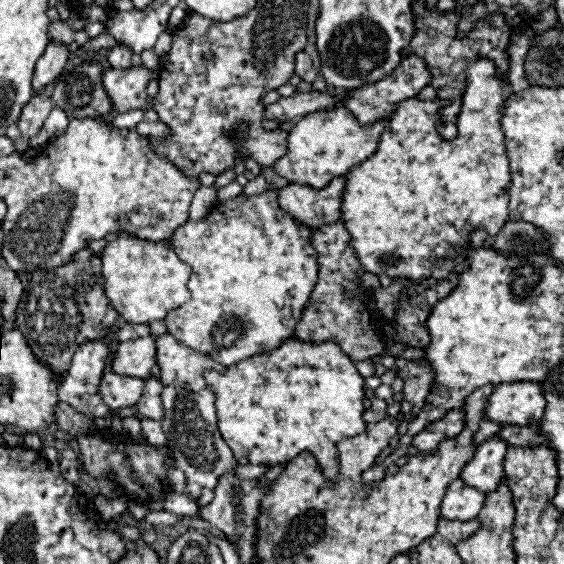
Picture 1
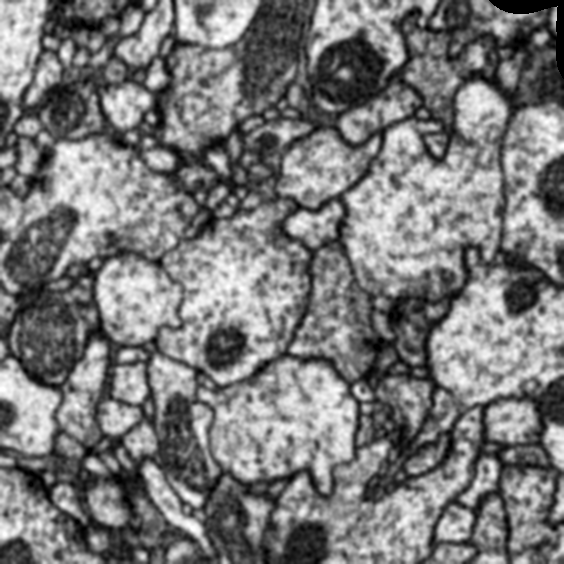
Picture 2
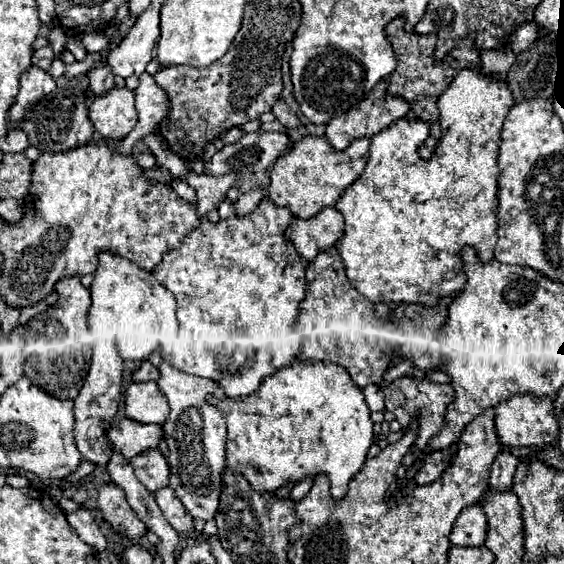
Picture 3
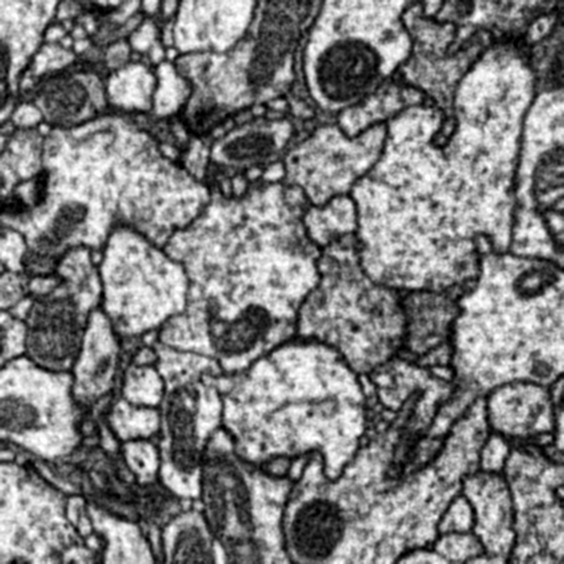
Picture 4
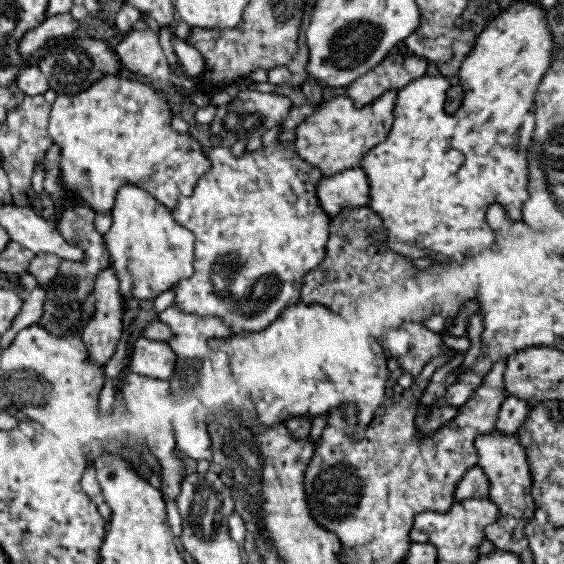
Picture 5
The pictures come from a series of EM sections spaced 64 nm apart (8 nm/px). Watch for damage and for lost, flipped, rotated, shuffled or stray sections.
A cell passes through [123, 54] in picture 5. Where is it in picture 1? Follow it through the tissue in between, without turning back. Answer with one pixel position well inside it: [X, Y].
[127, 89]

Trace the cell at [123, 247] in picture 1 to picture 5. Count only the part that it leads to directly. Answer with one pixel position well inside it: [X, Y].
[150, 253]

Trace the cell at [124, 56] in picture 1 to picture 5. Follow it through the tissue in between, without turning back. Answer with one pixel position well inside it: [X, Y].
[128, 17]

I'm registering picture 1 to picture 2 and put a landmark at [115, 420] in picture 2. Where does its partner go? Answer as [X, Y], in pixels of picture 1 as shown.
[123, 394]

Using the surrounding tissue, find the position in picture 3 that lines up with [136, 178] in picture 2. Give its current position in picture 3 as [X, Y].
[125, 195]

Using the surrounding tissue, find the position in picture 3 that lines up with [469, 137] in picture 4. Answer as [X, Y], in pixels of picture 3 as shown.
[456, 143]

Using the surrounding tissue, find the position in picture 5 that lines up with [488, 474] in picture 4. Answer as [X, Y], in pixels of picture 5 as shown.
[502, 444]

